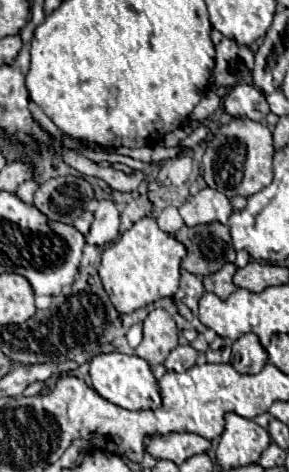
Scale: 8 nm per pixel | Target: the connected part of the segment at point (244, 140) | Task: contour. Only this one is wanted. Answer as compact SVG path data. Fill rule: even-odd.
M234 118L226 126L220 126L220 130L210 136L202 158L202 176L206 184L226 194L228 198L256 194L258 190L262 190L262 186L268 186L272 182L272 132L264 124L242 122L246 122L246 118Z

